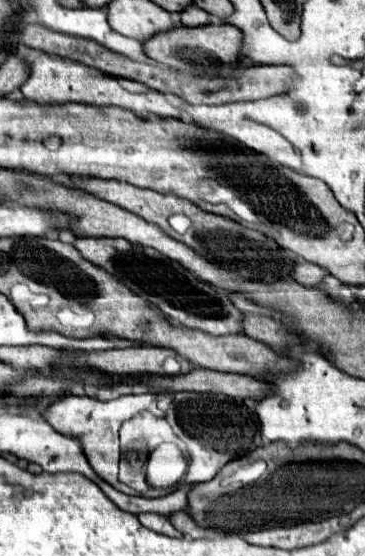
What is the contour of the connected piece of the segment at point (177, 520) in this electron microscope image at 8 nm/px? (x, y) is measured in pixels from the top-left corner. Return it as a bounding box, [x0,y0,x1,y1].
[169,511,205,539]

